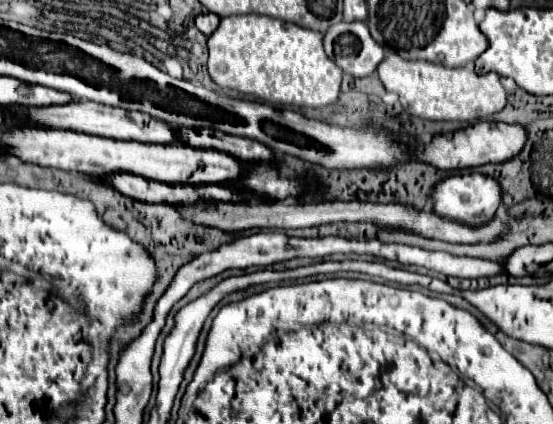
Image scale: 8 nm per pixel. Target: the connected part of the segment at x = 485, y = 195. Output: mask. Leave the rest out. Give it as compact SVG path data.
M467 173L467 175L451 175L445 177L445 181L439 181L433 187L431 193L433 199L433 207L431 211L437 213L439 217L445 219L457 219L463 225L473 225L473 227L481 227L485 223L489 223L503 199L503 189L499 185L499 181L495 181L489 175L481 175L481 173Z

